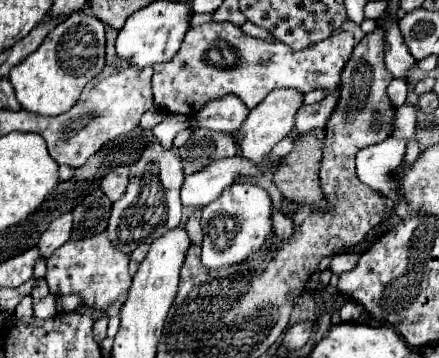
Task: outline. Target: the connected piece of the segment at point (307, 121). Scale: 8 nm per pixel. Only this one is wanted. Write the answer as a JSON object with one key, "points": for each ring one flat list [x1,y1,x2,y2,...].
{"points":[[328,94,322,102,314,104,314,106,304,106,296,112,294,118,294,132,296,136,302,136,314,128,324,128,328,118,332,116,334,108,336,108,338,96,336,94]]}

